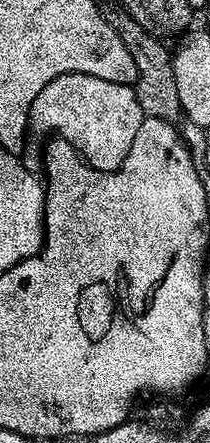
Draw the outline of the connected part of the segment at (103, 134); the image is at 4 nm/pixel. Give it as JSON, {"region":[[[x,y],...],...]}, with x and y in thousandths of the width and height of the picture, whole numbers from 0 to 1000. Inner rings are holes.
{"region":[[[295,165],[257,174],[129,248],[129,282],[152,307],[224,309],[257,300],[305,309],[467,386],[562,384],[624,341],[686,266],[633,192],[543,190],[400,165]]]}

